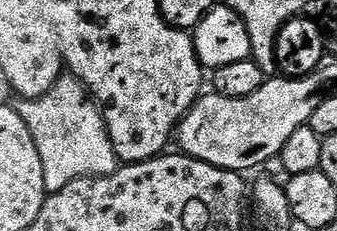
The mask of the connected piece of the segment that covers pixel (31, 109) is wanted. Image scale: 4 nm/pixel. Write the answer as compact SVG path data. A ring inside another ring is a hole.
M64 74L45 94L37 96L35 100L19 99L16 107L20 118L24 118L24 126L28 126L32 134L32 142L36 142L36 150L40 150L40 163L44 166L44 186L47 193L64 190L68 182L76 182L85 176L107 176L119 168L120 161L106 129L102 108L95 103L81 80Z

